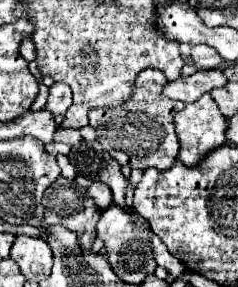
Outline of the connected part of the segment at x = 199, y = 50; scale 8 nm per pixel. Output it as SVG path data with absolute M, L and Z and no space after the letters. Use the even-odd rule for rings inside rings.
M204 44L192 46L190 58L198 70L210 70L210 68L218 68L222 64L222 58L218 56L218 52L210 46L204 46Z

